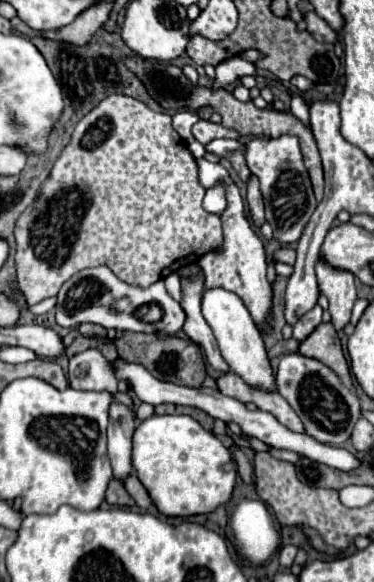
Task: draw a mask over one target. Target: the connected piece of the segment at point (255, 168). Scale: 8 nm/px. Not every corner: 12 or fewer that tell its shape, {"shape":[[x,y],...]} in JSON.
{"shape":[[296,136],[252,138],[244,160],[260,180],[282,246],[316,210]]}

